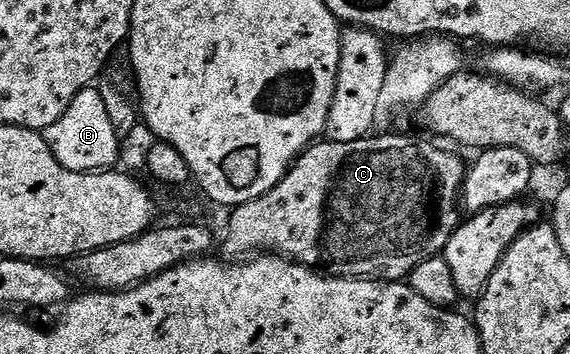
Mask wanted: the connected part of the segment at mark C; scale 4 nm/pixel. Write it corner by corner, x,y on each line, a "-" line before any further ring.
369,134
363,140
352,142
334,142
325,139
304,149
296,159
295,164
288,169
274,186
264,196
254,198
250,202
240,204
231,209
228,215
228,237
224,240
223,255
228,258
248,258
253,254
276,254
286,260
295,260
308,268
327,270
334,276
350,276
353,278
379,278
385,282
400,282
411,277
412,271
422,262
432,256
443,253
446,242
452,237
452,231
461,223
462,216
456,213
456,206
461,203
461,193
464,186
466,164
463,164
452,152
443,152
432,144
420,144
416,136
376,136

